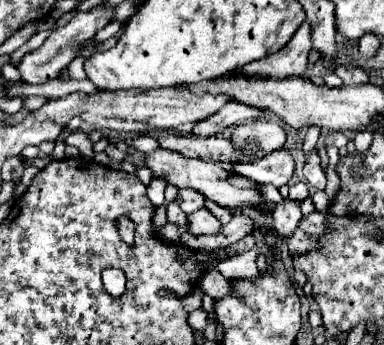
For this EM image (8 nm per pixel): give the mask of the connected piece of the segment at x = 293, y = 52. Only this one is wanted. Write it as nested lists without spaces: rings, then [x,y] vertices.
[[[304,22],[298,32],[292,36],[292,40],[276,54],[260,58],[248,68],[242,68],[238,72],[248,74],[262,74],[262,76],[300,76],[304,74],[308,66],[308,52],[312,50],[310,40],[310,24]]]

